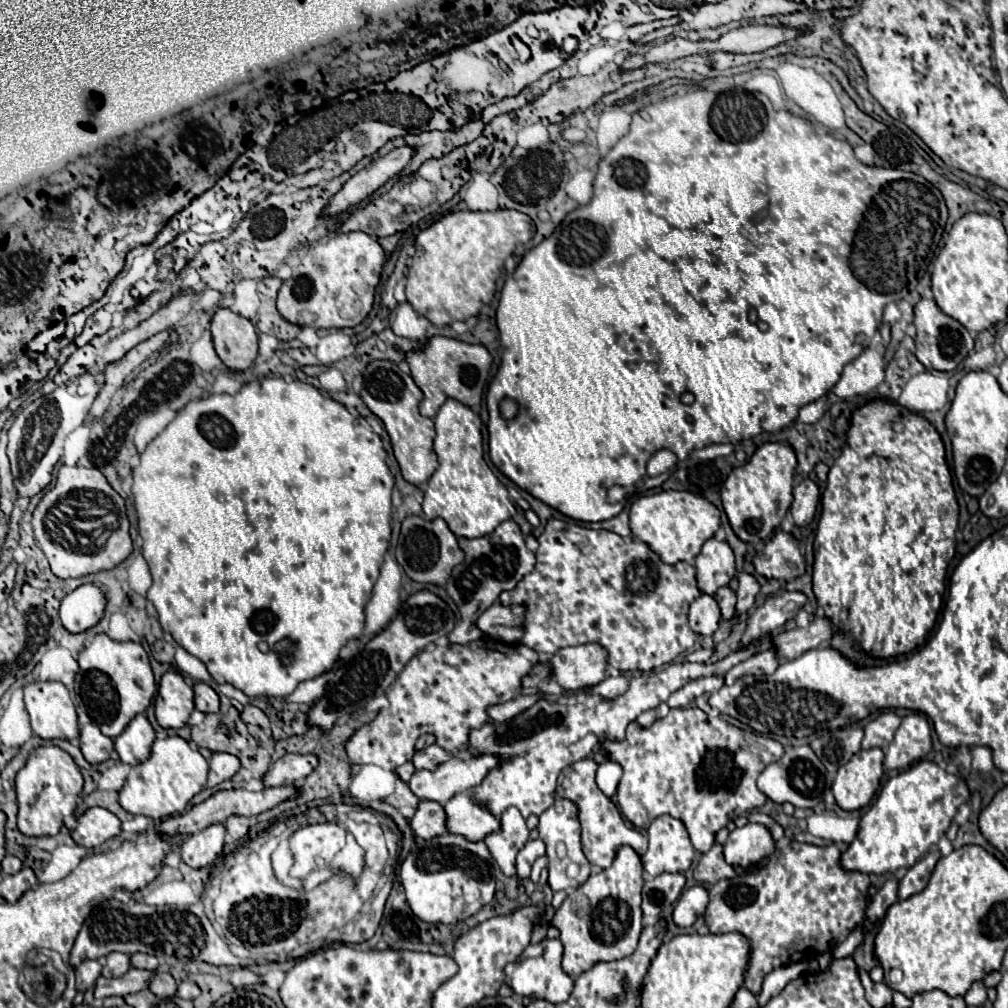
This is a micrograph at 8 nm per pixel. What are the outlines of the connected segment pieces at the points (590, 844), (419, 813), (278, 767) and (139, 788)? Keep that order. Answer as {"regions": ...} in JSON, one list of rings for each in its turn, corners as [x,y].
{"regions":[[[[584,758],[568,768],[564,768],[558,776],[558,796],[572,800],[578,806],[580,812],[580,824],[582,824],[582,850],[590,864],[596,864],[600,868],[608,868],[614,860],[616,848],[628,844],[636,850],[638,856],[644,854],[644,848],[648,848],[648,840],[642,836],[640,830],[626,826],[622,814],[614,806],[614,802],[600,792],[596,786],[594,774],[598,764],[592,758]]],[[[420,802],[416,808],[414,818],[410,820],[410,826],[416,836],[430,840],[446,832],[446,812],[440,804],[436,802]]],[[[286,754],[278,762],[272,764],[268,776],[264,776],[266,786],[284,786],[298,784],[318,766],[318,758],[314,754]]],[[[168,736],[164,740],[156,740],[152,746],[152,754],[146,762],[132,766],[124,788],[120,790],[120,806],[130,814],[142,814],[154,820],[168,818],[186,808],[194,794],[206,788],[208,762],[204,756],[192,748],[180,736]]]]}

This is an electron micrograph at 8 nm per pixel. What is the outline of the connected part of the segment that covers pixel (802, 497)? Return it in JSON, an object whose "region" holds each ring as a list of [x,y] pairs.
{"region":[[[802,478],[794,486],[794,502],[790,506],[790,514],[794,518],[796,526],[806,526],[818,508],[820,502],[820,490],[810,478]]]}

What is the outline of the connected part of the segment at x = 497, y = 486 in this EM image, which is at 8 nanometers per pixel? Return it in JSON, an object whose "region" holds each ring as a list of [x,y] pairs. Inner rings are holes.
{"region":[[[448,398],[438,410],[434,424],[434,452],[438,454],[440,466],[428,480],[428,490],[424,492],[422,508],[426,518],[444,518],[448,528],[462,538],[480,538],[492,534],[500,522],[512,518],[512,510],[516,508],[508,500],[508,490],[504,488],[504,484],[484,462],[480,416],[458,400]]]}

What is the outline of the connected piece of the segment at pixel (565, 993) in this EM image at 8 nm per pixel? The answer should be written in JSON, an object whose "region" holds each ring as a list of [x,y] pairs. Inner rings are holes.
{"region":[[[542,940],[540,944],[530,944],[524,954],[518,958],[516,964],[506,966],[506,984],[514,988],[516,994],[528,996],[528,998],[542,998],[552,1004],[568,1000],[572,992],[572,978],[562,970],[562,944],[560,940]]]}

